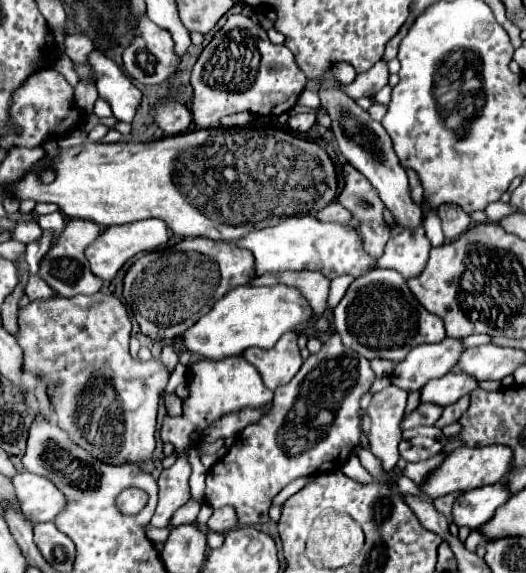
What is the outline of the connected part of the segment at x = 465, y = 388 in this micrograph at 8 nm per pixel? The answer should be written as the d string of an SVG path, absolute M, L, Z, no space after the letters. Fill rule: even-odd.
M449 371L445 377L433 379L421 389L421 401L431 401L447 407L477 387L479 383L473 375L467 375L463 371Z

